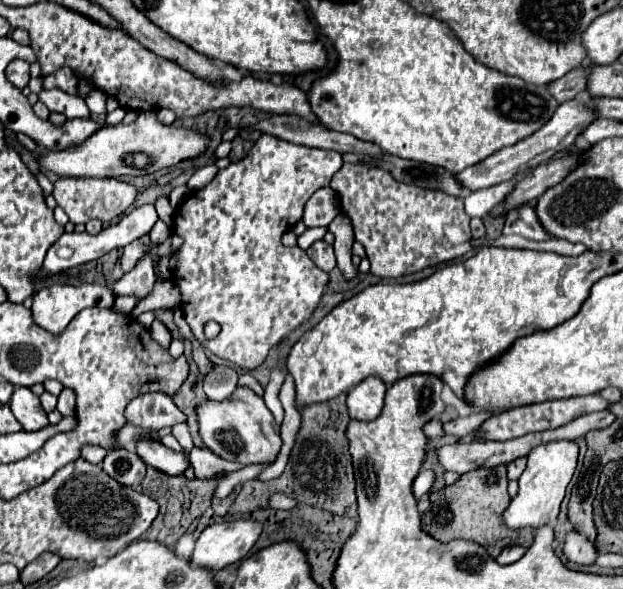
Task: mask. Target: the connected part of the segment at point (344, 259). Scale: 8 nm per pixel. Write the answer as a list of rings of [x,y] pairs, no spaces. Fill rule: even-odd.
[[[337,214],[335,220],[329,224],[329,230],[335,234],[335,254],[337,254],[337,266],[345,274],[347,280],[351,280],[357,272],[357,268],[351,264],[351,244],[353,244],[353,226],[349,216]]]

